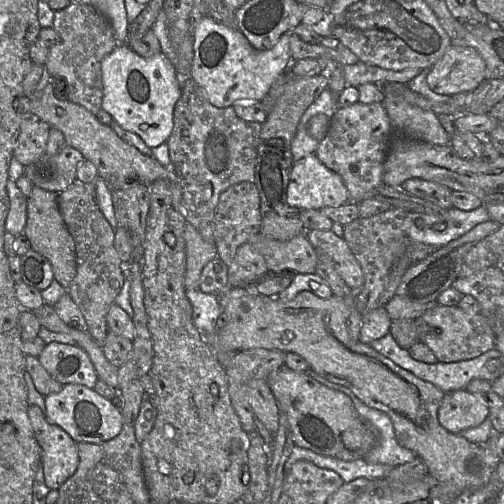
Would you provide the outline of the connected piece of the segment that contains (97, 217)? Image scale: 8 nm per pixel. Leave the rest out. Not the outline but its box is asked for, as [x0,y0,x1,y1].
[57,182,126,344]

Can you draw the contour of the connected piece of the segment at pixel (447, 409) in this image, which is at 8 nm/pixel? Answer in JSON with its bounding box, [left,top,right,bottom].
[438,388,488,434]

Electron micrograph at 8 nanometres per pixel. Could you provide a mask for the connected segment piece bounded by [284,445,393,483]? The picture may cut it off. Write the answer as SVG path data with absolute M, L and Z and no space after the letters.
M295 445L284 466L284 478L292 465L299 460L310 461L320 468L333 470L341 476L345 483L360 477L372 480L382 479L387 477L388 473L393 468L386 464L369 463L365 459L344 461L317 454L312 450Z

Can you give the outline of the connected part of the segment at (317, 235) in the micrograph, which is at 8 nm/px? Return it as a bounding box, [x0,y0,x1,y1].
[305,230,365,291]

